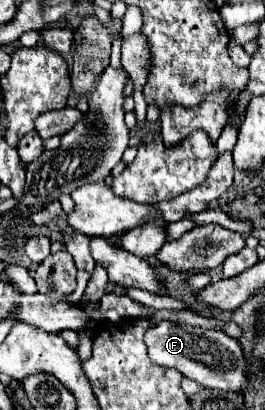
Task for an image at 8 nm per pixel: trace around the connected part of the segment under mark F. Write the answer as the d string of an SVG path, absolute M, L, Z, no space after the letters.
M163 320L145 332L145 344L149 348L149 358L155 364L163 368L175 368L205 388L239 394L247 388L247 360L243 356L243 348L239 340L221 330L203 330Z

